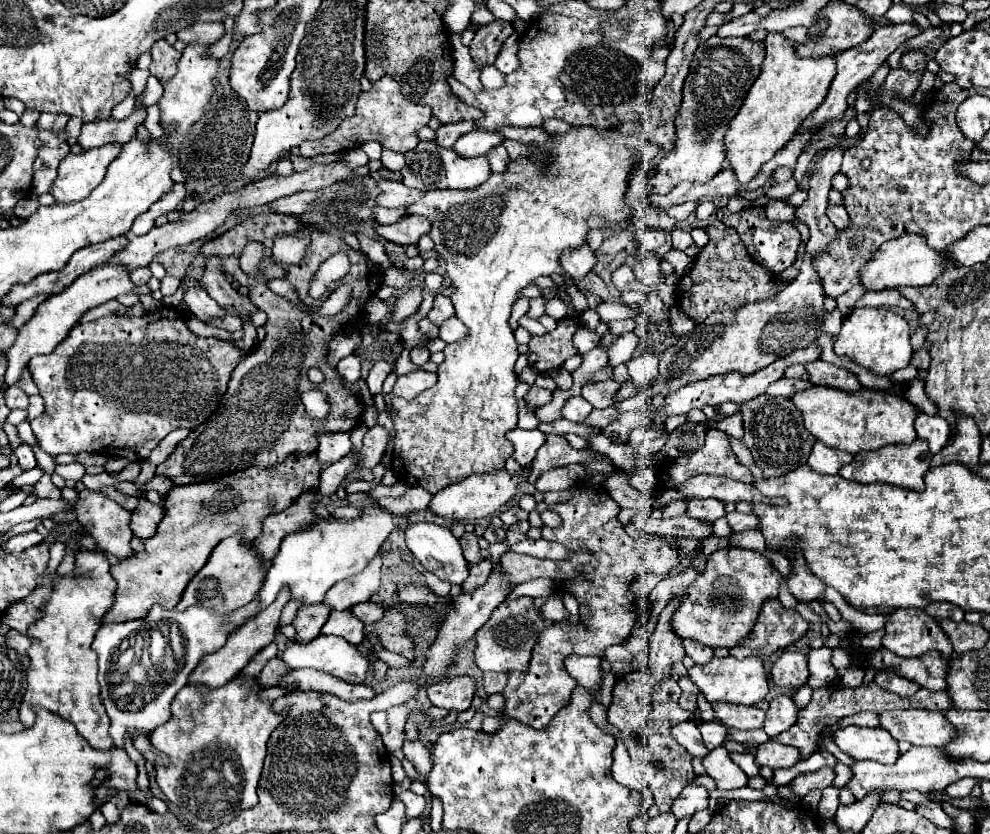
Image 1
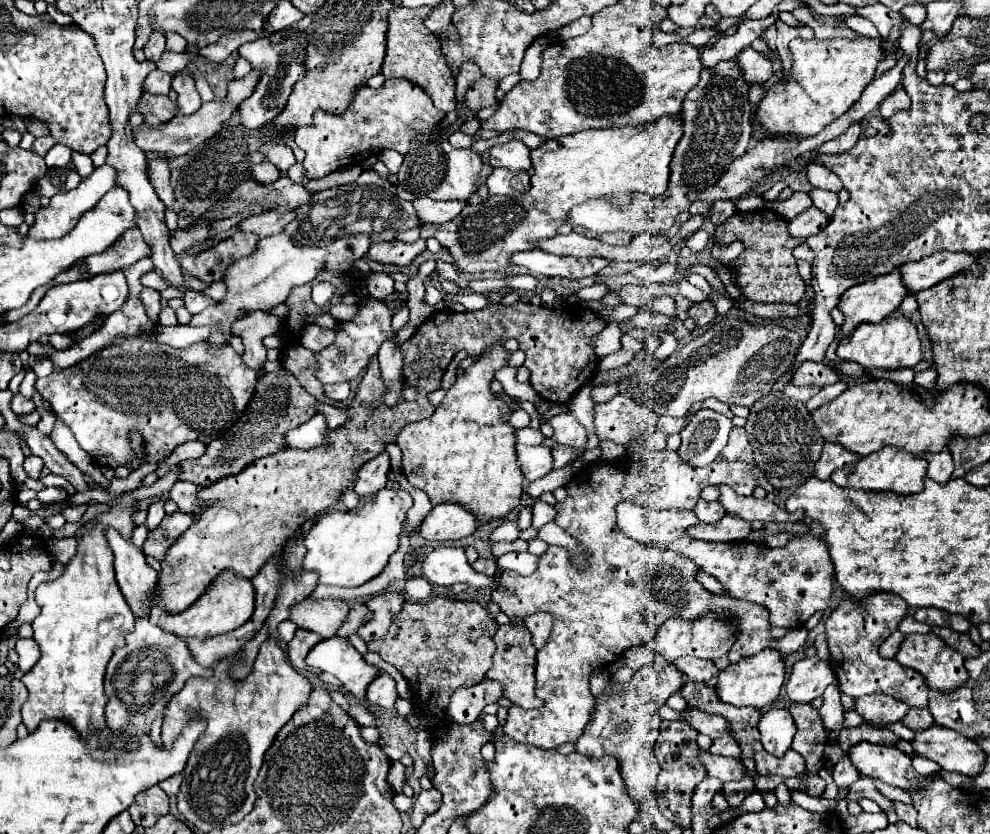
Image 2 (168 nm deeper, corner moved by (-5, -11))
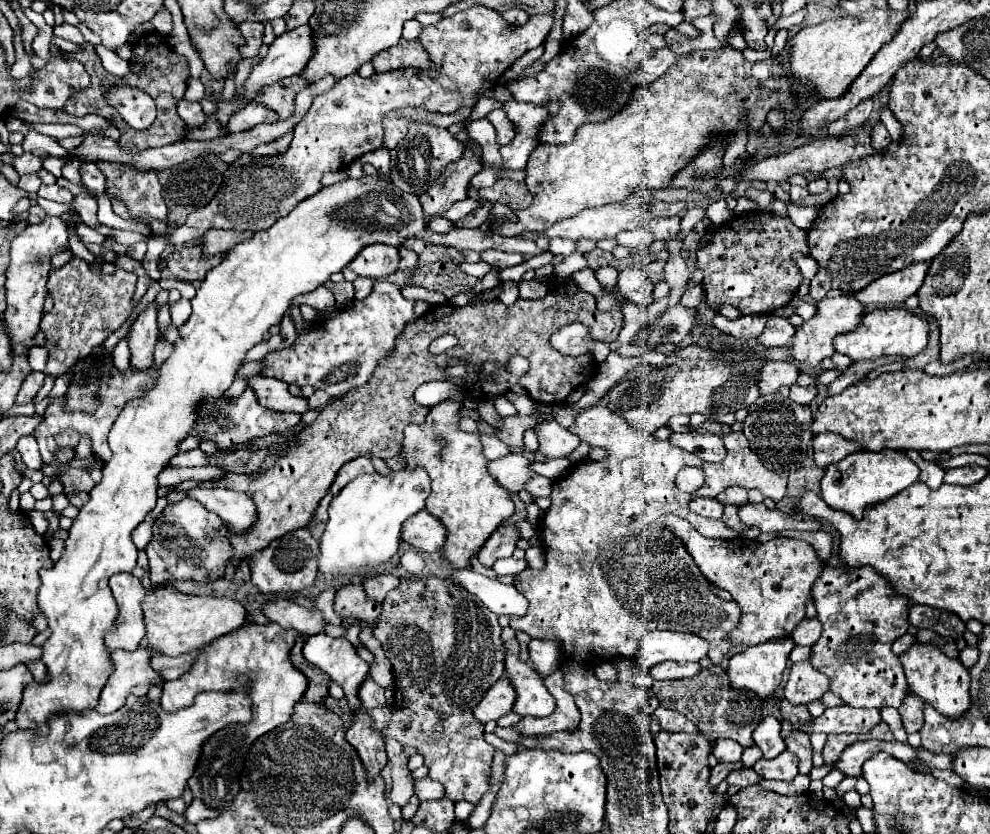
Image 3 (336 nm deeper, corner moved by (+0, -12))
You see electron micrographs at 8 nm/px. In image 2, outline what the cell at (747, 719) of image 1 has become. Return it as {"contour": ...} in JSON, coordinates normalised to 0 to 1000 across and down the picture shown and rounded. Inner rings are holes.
{"contour":[[[691,853],[691,865],[697,867],[703,876],[715,881],[717,886],[725,886],[729,881],[737,881],[737,865],[727,857],[713,857],[711,853]]]}

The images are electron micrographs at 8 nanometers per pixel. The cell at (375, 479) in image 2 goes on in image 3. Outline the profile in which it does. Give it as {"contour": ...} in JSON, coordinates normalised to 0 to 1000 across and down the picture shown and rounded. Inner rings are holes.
{"contour":[[[363,547],[363,549],[351,554],[351,556],[340,566],[338,578],[334,580],[334,592],[340,595],[340,590],[344,590],[355,576],[359,576],[359,571],[363,571],[363,568],[367,568],[367,566],[373,566],[373,568],[379,566],[375,552],[371,552],[369,547]]]}

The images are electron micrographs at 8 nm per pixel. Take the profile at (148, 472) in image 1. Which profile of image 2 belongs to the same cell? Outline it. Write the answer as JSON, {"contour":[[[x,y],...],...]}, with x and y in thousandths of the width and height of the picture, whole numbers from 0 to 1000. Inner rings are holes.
{"contour":[[[156,601],[156,603],[149,608],[149,620],[147,620],[149,634],[160,632],[166,618],[168,618],[168,613],[166,613],[166,601]]]}

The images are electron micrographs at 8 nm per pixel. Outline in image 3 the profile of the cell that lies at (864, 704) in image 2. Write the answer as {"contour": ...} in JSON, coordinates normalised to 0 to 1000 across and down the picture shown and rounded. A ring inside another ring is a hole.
{"contour":[[[847,847],[835,849],[831,859],[821,861],[817,868],[811,868],[809,875],[815,880],[849,880],[849,878],[864,878],[876,880],[882,871],[890,866],[886,849],[862,849],[862,847]]]}

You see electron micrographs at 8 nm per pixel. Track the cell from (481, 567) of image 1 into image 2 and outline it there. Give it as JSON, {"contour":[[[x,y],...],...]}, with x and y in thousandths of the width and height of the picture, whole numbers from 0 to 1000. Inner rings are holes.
{"contour":[[[495,668],[495,670],[483,670],[481,675],[477,675],[477,680],[483,687],[489,687],[493,692],[499,692],[501,689],[501,670],[499,668]]]}

